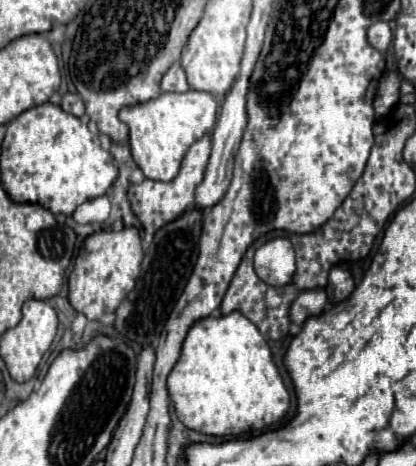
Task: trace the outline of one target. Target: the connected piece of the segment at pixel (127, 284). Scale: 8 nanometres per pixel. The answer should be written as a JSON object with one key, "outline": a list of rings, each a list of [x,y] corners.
{"outline":[[[136,227],[122,231],[100,231],[86,237],[74,269],[68,277],[68,301],[88,319],[100,319],[104,313],[112,313],[120,301],[134,289],[144,251]]]}

